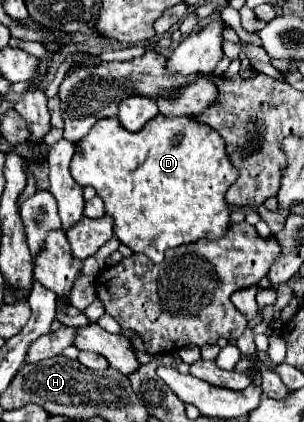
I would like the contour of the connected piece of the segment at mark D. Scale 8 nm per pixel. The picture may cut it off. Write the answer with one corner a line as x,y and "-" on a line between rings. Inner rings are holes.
156,115
142,131
130,133
116,117
108,117
100,119
90,133
78,141
78,147
80,153
76,151
70,163
74,181
82,187
92,185
96,189
96,195
104,201
106,215
114,219
114,237
134,253
142,253
152,263
160,263
168,247
198,239
218,239
228,231
230,213
224,193
238,179
238,171
230,165
226,145
214,129
192,121
190,117

